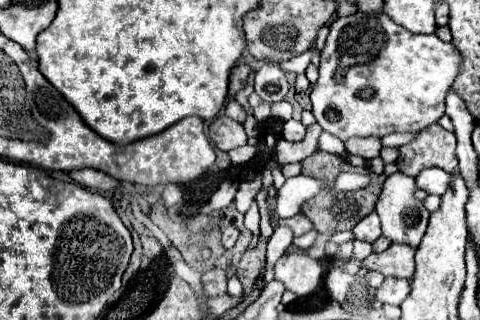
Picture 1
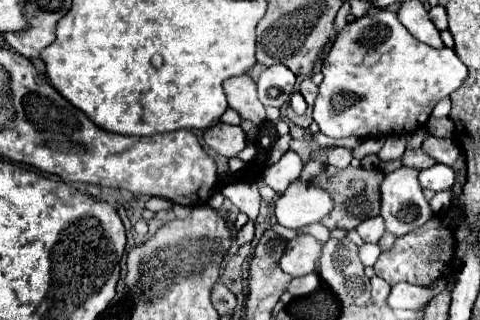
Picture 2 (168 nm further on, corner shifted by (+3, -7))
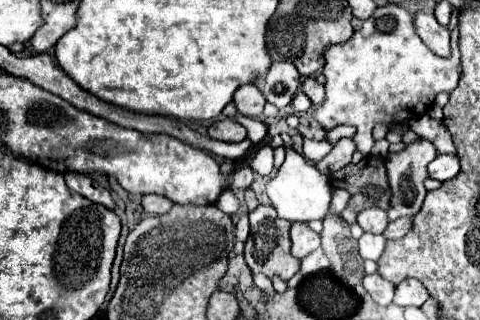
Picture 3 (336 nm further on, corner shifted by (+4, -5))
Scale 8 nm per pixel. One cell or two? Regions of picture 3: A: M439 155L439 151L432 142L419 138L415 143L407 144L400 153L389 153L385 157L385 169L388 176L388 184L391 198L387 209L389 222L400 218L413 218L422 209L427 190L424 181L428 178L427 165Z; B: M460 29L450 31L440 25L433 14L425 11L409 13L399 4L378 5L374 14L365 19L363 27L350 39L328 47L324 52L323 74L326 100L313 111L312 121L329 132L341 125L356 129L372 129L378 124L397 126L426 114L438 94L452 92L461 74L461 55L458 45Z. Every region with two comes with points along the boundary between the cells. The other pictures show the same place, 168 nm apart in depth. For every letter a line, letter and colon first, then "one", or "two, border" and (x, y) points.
A: one
B: two, border (413, 14), (412, 24), (415, 33), (429, 48), (440, 56), (450, 53), (450, 32)

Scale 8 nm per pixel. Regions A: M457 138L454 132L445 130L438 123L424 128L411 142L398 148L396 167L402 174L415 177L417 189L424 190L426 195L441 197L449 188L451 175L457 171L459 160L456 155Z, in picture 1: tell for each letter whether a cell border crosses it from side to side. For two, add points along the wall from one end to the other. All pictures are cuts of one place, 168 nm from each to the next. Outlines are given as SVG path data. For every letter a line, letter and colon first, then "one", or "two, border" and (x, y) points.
A: two, border (450, 175), (439, 167), (429, 167), (422, 170), (415, 177)

